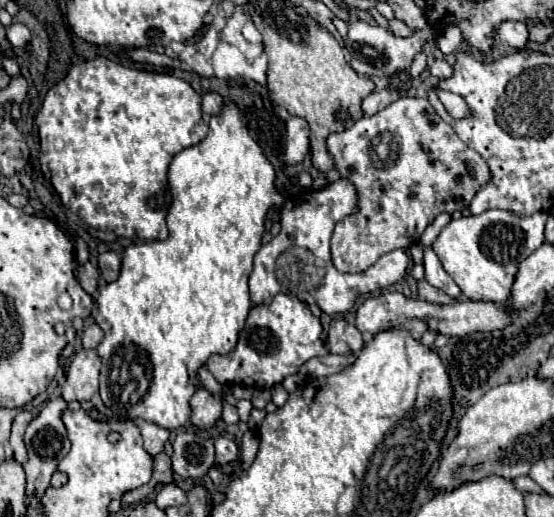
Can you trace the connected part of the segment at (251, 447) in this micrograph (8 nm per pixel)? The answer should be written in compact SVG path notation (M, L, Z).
M250 430L244 432L240 450L242 450L242 466L240 466L240 470L246 470L246 466L250 466L250 462L254 460L254 454L258 452L258 440L256 440L254 432L250 432Z

